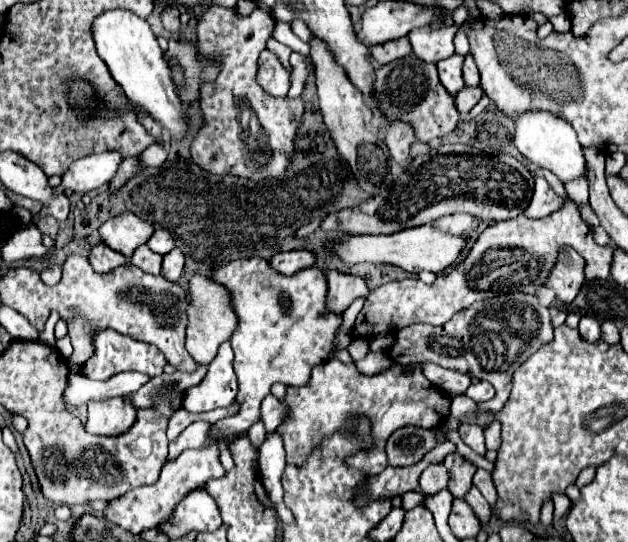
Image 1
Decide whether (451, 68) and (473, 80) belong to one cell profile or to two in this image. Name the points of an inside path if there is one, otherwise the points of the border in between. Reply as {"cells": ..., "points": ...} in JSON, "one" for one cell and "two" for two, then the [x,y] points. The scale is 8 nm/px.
{"cells":"two","points":[[465,57],[462,71],[463,80],[465,81],[466,85]]}

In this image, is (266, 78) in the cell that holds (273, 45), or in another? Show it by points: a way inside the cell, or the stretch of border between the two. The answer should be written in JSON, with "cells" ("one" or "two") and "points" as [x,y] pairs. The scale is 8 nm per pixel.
{"cells":"two","points":[[266,49],[269,49],[273,54],[275,54],[275,56],[278,56],[280,63],[285,67],[285,70],[287,70],[288,73],[290,73]]}

